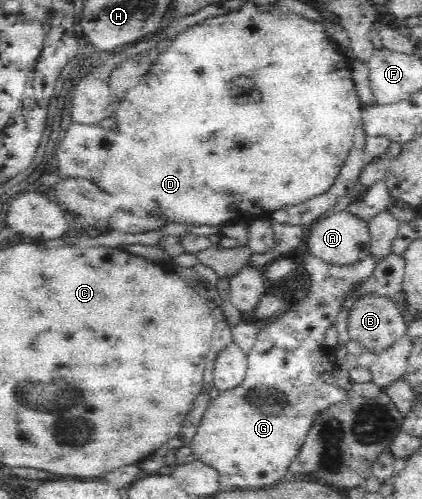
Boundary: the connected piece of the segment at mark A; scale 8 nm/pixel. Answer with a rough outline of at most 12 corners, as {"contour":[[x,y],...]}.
{"contour":[[348,210],[306,228],[305,252],[329,264],[370,254],[368,221]]}

